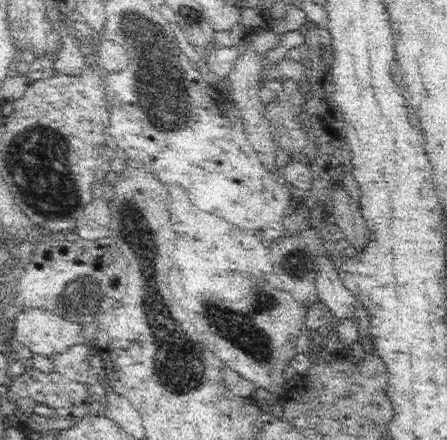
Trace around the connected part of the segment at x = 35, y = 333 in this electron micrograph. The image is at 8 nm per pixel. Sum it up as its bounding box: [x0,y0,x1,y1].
[16,310,83,360]

